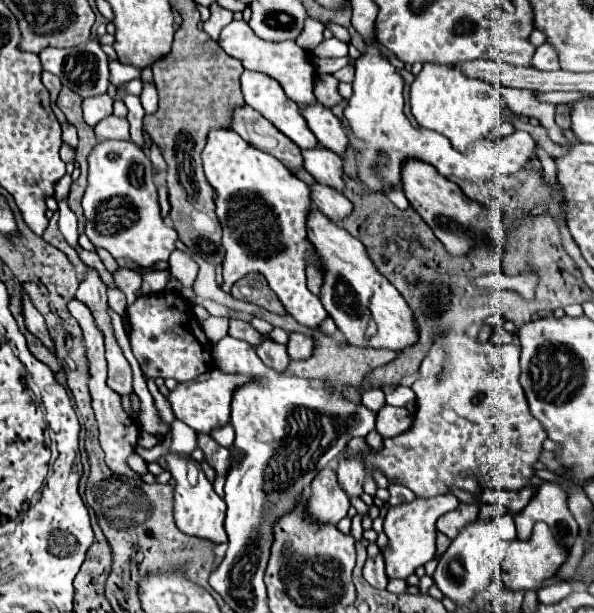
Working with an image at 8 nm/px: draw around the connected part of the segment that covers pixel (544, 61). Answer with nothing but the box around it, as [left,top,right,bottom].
[531,43,559,71]

